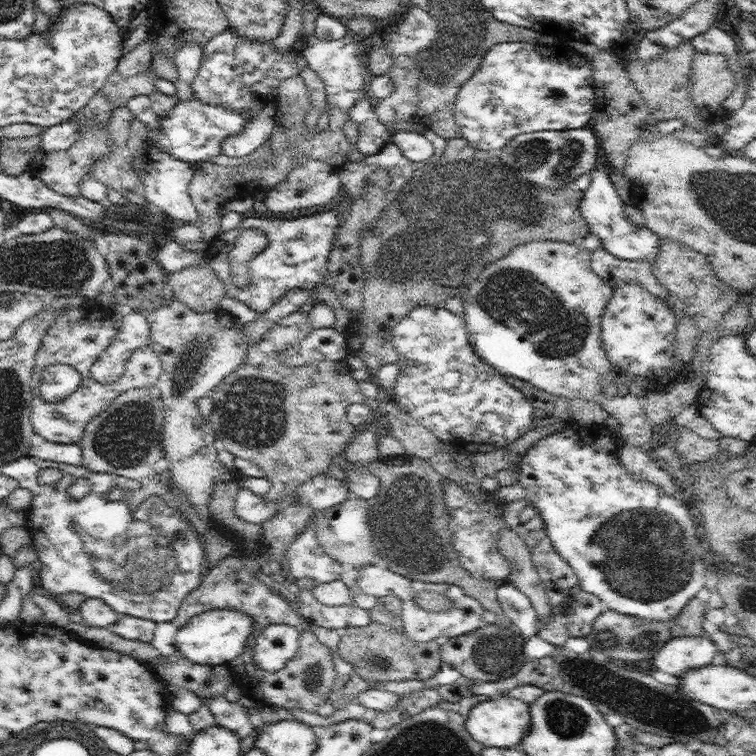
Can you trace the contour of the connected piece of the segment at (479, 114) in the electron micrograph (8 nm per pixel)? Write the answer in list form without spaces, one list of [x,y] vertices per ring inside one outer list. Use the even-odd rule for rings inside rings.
[[[508,41],[498,43],[488,49],[484,55],[479,69],[467,80],[461,87],[458,96],[455,100],[455,120],[456,124],[461,128],[462,138],[468,141],[473,148],[480,151],[490,151],[498,153],[508,144],[515,136],[527,132],[540,132],[540,131],[567,131],[570,129],[579,129],[586,125],[592,112],[596,109],[595,90],[593,87],[593,68],[591,61],[584,58],[584,55],[579,55],[574,49],[567,48],[560,42],[556,44],[544,45],[538,41],[533,42],[516,42]]]

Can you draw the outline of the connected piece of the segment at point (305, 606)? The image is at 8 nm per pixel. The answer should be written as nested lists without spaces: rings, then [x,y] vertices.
[[[300,588],[300,605],[298,612],[313,625],[323,628],[346,629],[350,626],[366,627],[371,623],[370,612],[355,604],[326,606],[310,590]]]

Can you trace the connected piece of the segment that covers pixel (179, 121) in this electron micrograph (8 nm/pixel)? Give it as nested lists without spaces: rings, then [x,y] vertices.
[[[192,99],[179,103],[167,112],[166,116],[159,116],[160,128],[158,131],[150,129],[150,139],[160,150],[170,153],[174,159],[182,160],[193,165],[216,158],[222,154],[222,143],[229,136],[238,134],[245,128],[254,112],[237,111],[222,105],[211,105],[200,99]]]

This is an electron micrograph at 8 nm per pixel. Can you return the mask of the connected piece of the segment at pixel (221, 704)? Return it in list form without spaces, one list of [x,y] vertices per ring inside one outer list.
[[[223,694],[222,696],[210,697],[206,704],[218,726],[235,732],[241,739],[254,733],[248,709],[240,702],[232,703],[226,700]]]

